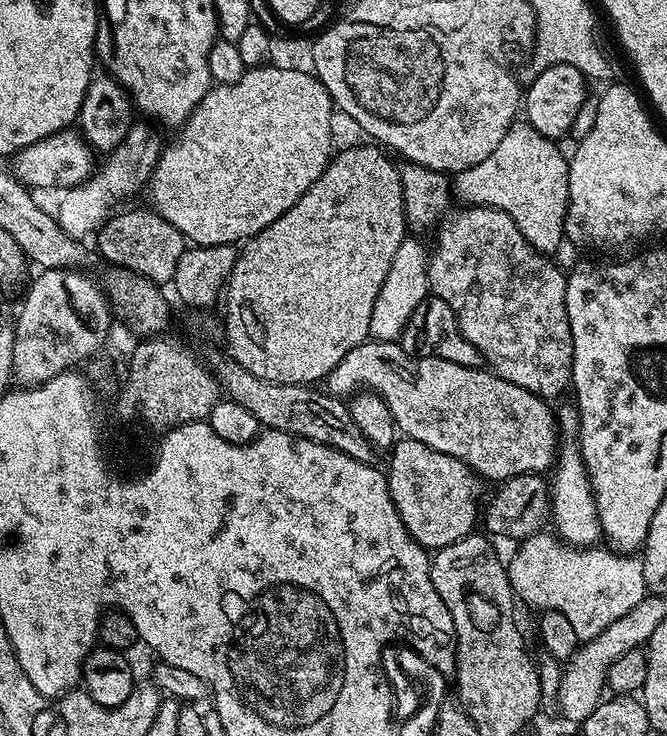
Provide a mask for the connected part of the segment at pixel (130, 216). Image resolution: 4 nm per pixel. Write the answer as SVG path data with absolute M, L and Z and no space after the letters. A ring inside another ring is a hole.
M143 207L110 215L95 233L96 248L108 259L109 265L137 272L157 286L171 285L178 270L178 258L182 258L186 247L184 235L151 207Z

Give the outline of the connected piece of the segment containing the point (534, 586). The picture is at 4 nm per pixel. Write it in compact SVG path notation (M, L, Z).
M548 530L534 533L530 538L519 541L512 564L507 565L508 581L513 593L520 596L535 610L558 610L574 626L574 634L582 641L598 638L612 622L617 622L624 614L638 606L648 592L644 577L644 561L636 554L617 554L607 546L577 546L567 544L559 536Z

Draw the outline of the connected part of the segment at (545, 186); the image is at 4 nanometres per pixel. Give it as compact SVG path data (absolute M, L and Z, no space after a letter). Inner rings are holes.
M514 122L510 130L498 142L498 146L487 158L482 158L478 166L470 166L470 170L462 170L454 176L454 196L461 205L477 208L497 208L502 210L518 226L518 230L526 238L530 246L534 246L545 254L559 246L565 239L564 217L568 210L568 161L567 155L560 153L561 145L555 140L548 140L534 126L526 122Z

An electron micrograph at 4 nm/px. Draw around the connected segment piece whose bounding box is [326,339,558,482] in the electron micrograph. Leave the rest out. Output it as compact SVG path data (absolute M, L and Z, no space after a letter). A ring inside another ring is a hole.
M369 339L350 350L326 378L327 391L341 398L351 397L358 386L374 391L384 399L386 406L390 406L390 414L396 419L397 429L407 439L422 442L442 454L450 454L450 458L458 458L485 481L503 482L515 476L544 474L557 463L558 416L548 405L551 403L522 386L514 386L514 382L497 376L491 370L480 366L458 366L458 362L437 356L411 356L399 343Z

